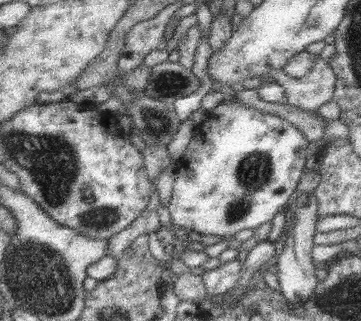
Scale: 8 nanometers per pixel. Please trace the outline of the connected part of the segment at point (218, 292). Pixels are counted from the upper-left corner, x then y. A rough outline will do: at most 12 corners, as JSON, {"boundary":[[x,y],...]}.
{"boundary":[[234,259],[205,270],[208,298],[226,298],[242,273]]}

